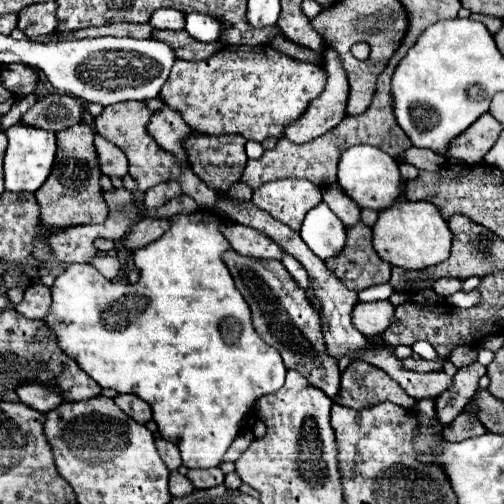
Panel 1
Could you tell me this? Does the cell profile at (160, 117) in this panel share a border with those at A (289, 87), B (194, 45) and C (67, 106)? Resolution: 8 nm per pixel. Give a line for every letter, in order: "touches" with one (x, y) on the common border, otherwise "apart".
A: touches (181, 117)
B: apart
C: apart

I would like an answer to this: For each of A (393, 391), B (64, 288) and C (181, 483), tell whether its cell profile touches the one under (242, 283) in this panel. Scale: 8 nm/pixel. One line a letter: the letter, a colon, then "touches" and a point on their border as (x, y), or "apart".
A: touches (339, 387)
B: touches (250, 309)
C: apart

